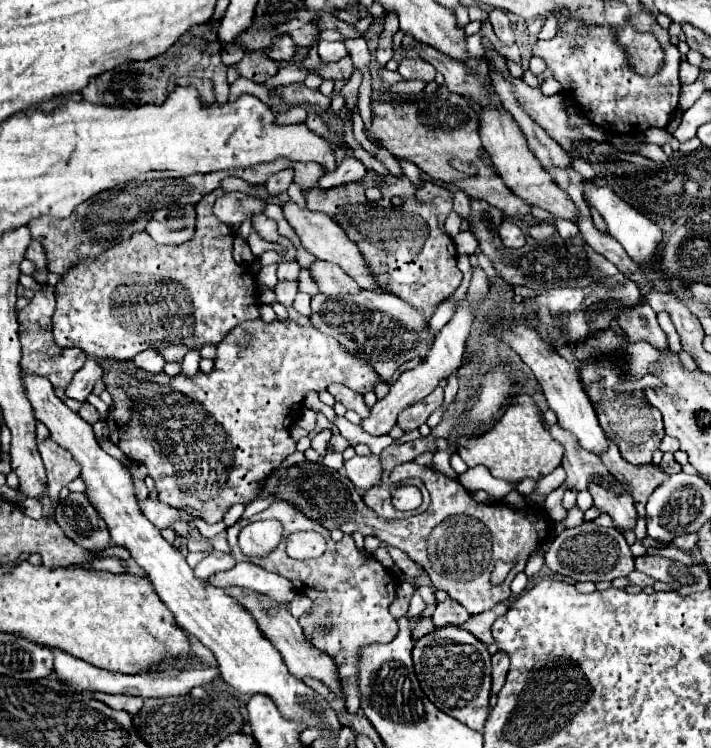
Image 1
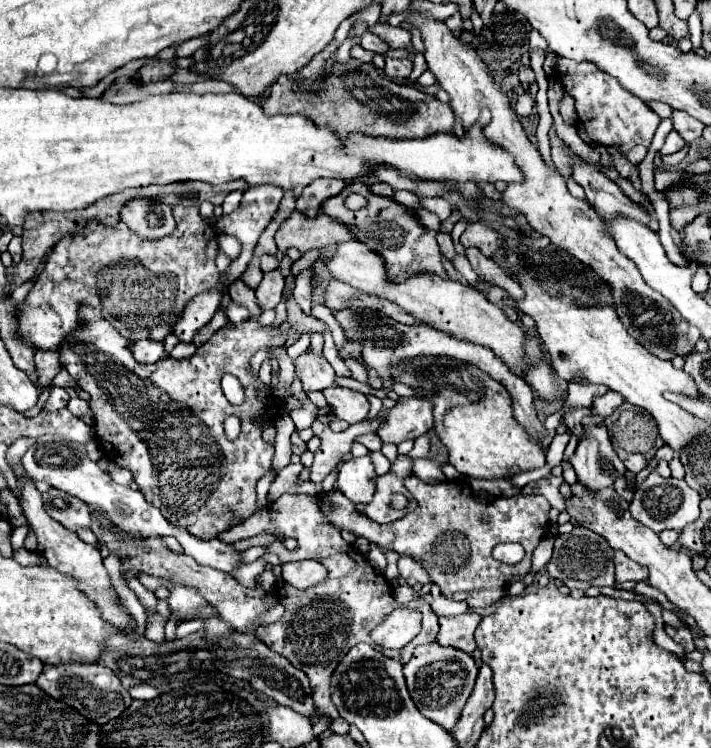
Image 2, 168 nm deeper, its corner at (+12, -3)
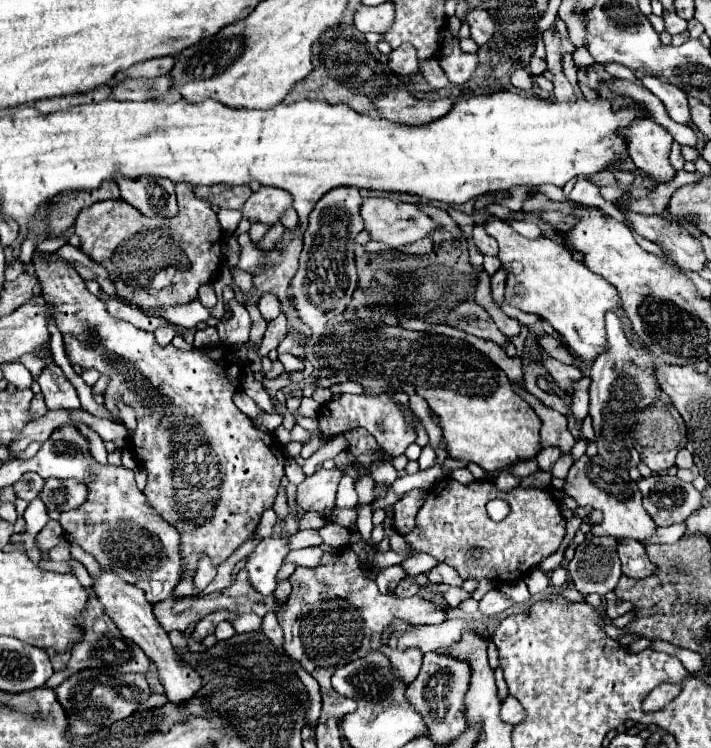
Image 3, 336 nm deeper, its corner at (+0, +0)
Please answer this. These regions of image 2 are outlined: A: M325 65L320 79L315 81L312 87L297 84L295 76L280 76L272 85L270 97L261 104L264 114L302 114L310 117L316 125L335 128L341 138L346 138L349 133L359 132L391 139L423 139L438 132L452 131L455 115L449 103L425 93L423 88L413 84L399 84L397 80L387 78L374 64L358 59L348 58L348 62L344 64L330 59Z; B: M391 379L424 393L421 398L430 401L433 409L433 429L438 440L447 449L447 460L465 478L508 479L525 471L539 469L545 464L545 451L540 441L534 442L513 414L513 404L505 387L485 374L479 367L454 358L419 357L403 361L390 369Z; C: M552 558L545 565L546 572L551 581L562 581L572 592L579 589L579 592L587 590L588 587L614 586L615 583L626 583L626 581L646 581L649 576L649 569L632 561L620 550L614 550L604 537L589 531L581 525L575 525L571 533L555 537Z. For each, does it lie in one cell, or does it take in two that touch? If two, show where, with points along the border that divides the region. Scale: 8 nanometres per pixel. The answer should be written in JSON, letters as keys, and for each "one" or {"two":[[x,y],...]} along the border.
{"A":"one","B":"one","C":{"two":[[615,550],[613,553],[615,582]]}}

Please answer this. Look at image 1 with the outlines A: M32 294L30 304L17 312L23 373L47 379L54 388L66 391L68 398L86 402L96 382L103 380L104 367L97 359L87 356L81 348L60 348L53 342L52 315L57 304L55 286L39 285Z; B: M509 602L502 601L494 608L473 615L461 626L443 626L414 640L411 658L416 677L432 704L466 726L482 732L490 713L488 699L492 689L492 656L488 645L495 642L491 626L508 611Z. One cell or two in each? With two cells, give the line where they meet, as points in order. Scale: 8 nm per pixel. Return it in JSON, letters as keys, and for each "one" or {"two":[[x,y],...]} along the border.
{"A":{"two":[[87,356],[76,373],[65,390]]},"B":{"two":[[460,626],[470,631],[487,645]]}}

